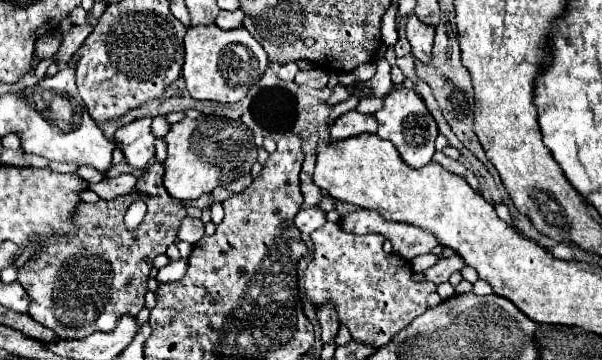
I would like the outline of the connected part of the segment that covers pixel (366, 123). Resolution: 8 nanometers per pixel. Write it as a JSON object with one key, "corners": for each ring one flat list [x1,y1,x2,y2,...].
{"corners":[[357,110,345,114,345,116,339,116,333,126,331,126,331,140,345,140,345,138,351,138,351,136,357,136,357,134,363,134,363,132,369,132,369,134,375,134,377,132,377,120,375,116,371,114,361,114]]}

